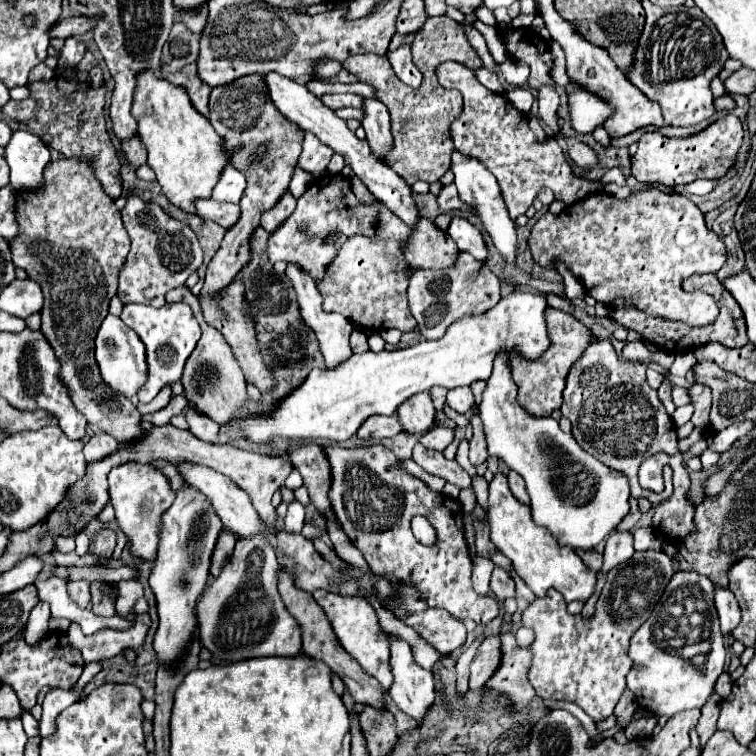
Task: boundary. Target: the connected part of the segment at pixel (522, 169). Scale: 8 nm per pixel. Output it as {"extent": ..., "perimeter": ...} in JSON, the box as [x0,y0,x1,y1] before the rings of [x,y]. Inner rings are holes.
{"extent":[437,64,603,220],"perimeter":[[[441,64],[437,68],[437,78],[443,88],[457,88],[463,96],[463,112],[449,126],[455,148],[459,152],[469,152],[471,156],[479,158],[485,164],[485,168],[497,178],[501,196],[513,220],[527,212],[527,208],[535,202],[537,194],[543,188],[551,188],[555,200],[561,200],[565,206],[575,204],[583,196],[589,196],[603,188],[599,180],[575,176],[557,140],[553,136],[547,136],[547,140],[539,144],[533,130],[527,124],[527,116],[519,112],[505,96],[487,90],[463,64]]]}

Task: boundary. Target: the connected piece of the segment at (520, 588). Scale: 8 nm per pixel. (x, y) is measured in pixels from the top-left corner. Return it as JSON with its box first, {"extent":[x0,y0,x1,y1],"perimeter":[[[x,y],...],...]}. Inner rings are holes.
{"extent":[511,570,535,603],"perimeter":[[[511,570],[511,576],[513,576],[513,580],[515,580],[516,585],[516,599],[523,599],[529,603],[532,603],[535,599],[535,595],[531,590],[527,587],[525,582],[515,574],[515,570]]]}

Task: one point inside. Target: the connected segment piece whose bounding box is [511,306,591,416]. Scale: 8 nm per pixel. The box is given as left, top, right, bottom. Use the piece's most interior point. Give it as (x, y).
(540, 383)

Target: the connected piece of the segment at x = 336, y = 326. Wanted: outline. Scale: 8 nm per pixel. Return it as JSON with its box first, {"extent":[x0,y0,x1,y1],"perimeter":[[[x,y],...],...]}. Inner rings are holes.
{"extent":[285,264,353,368],"perimeter":[[[289,264],[285,274],[289,276],[289,280],[293,282],[293,288],[297,292],[297,298],[299,298],[299,304],[301,304],[301,316],[305,318],[305,322],[317,334],[317,340],[319,340],[321,352],[325,356],[327,368],[337,368],[337,364],[341,364],[341,360],[347,360],[353,354],[351,346],[349,346],[349,336],[353,332],[353,324],[349,324],[349,320],[345,320],[345,316],[341,316],[341,314],[329,314],[329,312],[323,310],[321,292],[317,292],[317,286],[313,284],[313,280],[305,272],[301,272],[295,264]]]}

